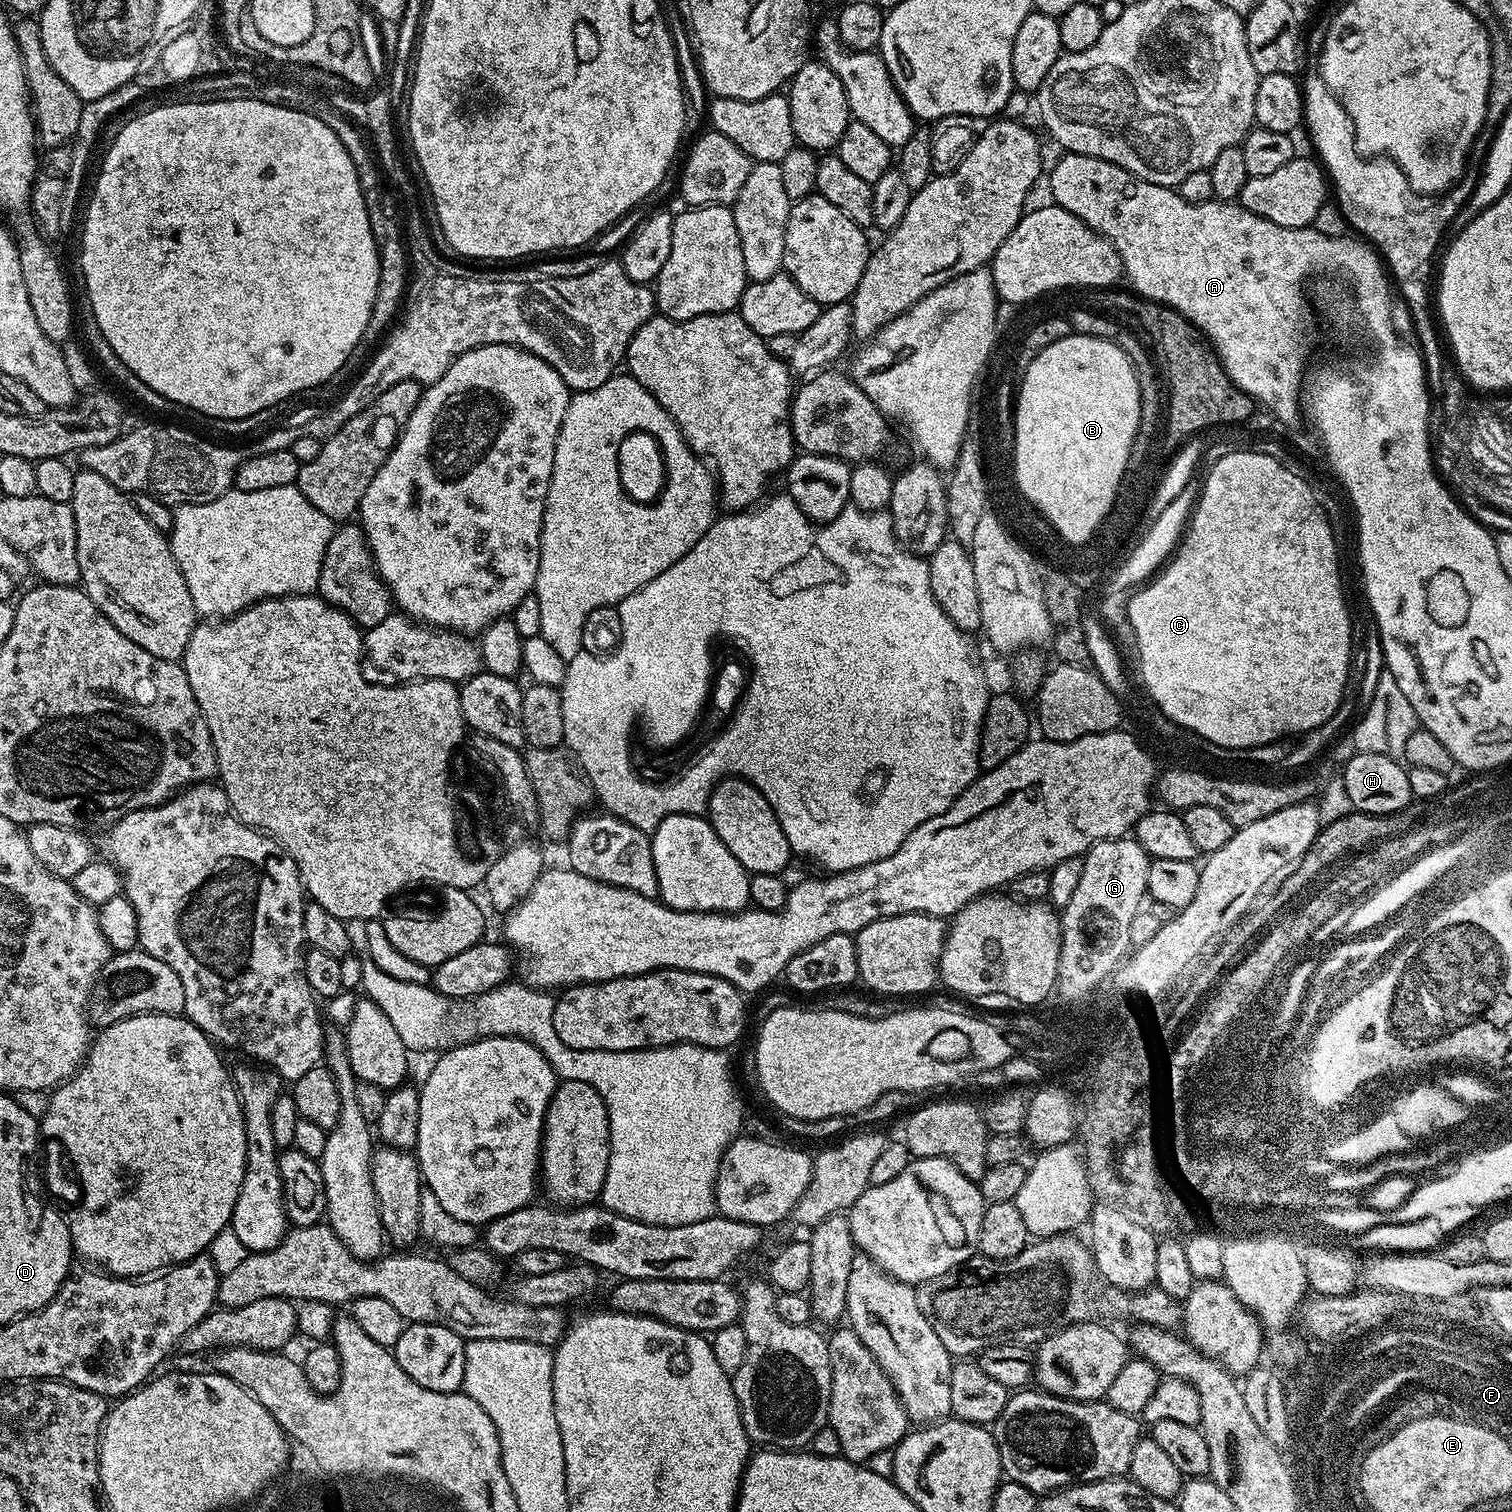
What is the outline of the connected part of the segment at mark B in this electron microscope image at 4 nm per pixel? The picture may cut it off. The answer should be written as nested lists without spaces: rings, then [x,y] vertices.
[[[1071,335],[1046,346],[1038,355],[1029,362],[1027,371],[1027,381],[1018,387],[1018,395],[1015,397],[1015,404],[1020,408],[1020,463],[1015,467],[1017,479],[1022,485],[1023,493],[1036,502],[1040,508],[1044,508],[1046,515],[1052,517],[1060,531],[1066,532],[1083,539],[1092,530],[1092,524],[1100,521],[1102,509],[1108,508],[1110,498],[1110,486],[1116,484],[1116,476],[1119,467],[1124,466],[1124,452],[1126,442],[1132,437],[1132,427],[1134,426],[1134,390],[1136,389],[1136,371],[1128,363],[1128,355],[1120,351],[1118,346],[1109,344],[1102,338],[1093,336]]]

